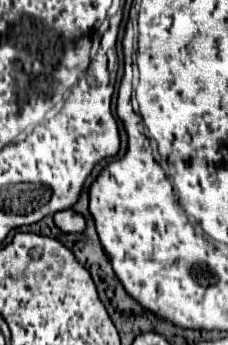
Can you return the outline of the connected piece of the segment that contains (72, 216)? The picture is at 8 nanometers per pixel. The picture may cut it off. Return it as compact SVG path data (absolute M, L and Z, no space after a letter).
M62 210L60 214L54 214L56 226L60 226L62 232L84 232L86 228L86 218L78 214L76 210Z

